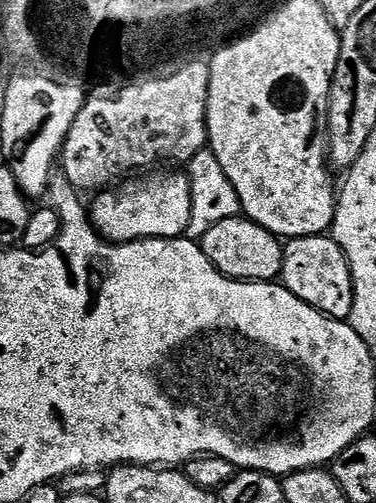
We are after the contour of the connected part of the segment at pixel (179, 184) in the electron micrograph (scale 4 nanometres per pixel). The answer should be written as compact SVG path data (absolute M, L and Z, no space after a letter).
M183 170L159 171L128 179L94 197L96 200L89 204L89 215L103 239L112 244L128 244L130 240L173 240L186 233L191 225L191 181Z

